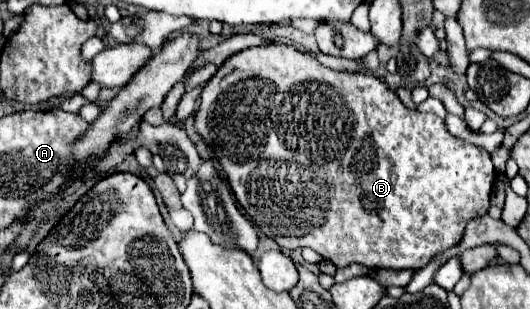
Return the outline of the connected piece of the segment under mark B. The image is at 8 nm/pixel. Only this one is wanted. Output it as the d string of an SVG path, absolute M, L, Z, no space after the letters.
M268 42L266 46L254 46L240 50L232 54L218 72L206 82L200 94L200 108L194 114L194 130L196 134L210 146L216 160L220 162L226 180L238 200L238 204L244 208L244 212L250 216L250 220L278 246L296 250L310 246L316 250L322 258L336 264L336 268L344 268L352 262L364 264L368 268L412 268L418 270L430 262L432 256L438 252L454 246L460 242L464 226L470 218L482 216L490 208L490 192L496 178L494 164L490 160L490 154L482 148L476 148L456 136L452 136L444 124L442 118L436 114L422 114L408 110L396 92L388 88L388 84L372 74L362 72L336 72L326 66L322 66L312 54L306 54L298 50L292 44L284 42Z

